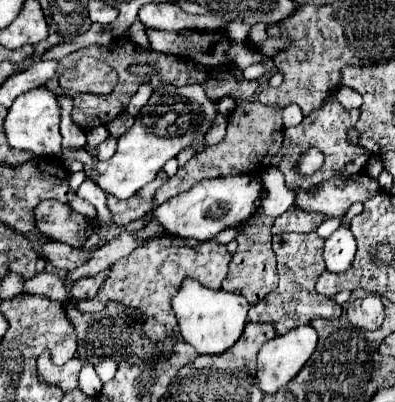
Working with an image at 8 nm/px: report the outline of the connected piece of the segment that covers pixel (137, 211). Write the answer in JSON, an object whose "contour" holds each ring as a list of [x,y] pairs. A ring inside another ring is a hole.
{"contour":[[[161,170],[150,184],[146,184],[142,190],[138,190],[130,200],[116,200],[114,196],[108,196],[106,204],[108,204],[108,210],[110,210],[110,214],[112,214],[112,222],[114,222],[116,226],[124,226],[124,224],[128,224],[128,222],[132,222],[132,220],[142,218],[142,216],[148,212],[148,208],[152,206],[154,192],[156,192],[166,180],[168,180],[168,176]]]}

